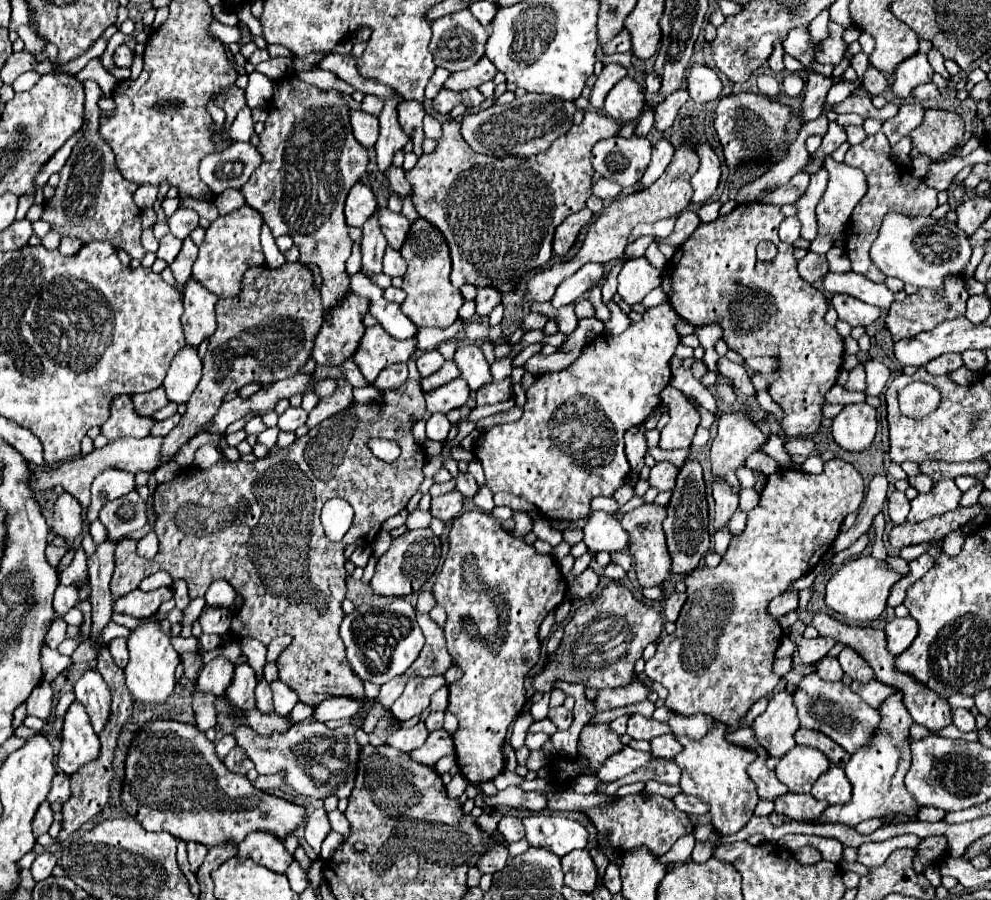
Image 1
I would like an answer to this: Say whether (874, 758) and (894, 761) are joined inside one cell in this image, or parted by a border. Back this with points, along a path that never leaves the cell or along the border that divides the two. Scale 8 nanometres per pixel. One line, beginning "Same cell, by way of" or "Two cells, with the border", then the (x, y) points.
Same cell, by way of (884, 760)

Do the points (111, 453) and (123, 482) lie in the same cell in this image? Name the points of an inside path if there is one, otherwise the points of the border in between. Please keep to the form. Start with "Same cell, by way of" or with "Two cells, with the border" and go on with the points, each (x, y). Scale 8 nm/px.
Two cells, with the border (87, 509), (89, 509), (89, 505), (91, 505), (91, 485), (93, 484), (93, 481), (101, 473), (104, 473), (106, 470), (121, 470), (135, 475)

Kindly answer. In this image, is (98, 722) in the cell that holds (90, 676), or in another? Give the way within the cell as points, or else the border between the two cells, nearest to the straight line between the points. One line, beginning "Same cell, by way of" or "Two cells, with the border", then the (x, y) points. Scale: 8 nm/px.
Same cell, by way of (102, 700), (102, 716)

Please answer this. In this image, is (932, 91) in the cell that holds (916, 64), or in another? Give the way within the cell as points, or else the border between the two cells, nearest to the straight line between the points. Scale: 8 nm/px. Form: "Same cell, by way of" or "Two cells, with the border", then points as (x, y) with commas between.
Two cells, with the border (912, 97), (912, 92), (915, 87), (918, 87), (923, 83), (932, 82)

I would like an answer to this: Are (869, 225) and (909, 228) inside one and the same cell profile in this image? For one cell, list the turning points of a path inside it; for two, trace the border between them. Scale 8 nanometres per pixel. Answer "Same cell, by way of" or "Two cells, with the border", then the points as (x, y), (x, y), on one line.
Two cells, with the border (876, 266), (871, 259), (871, 245), (873, 245), (878, 237), (883, 219), (889, 213), (902, 213), (912, 218), (930, 216)

